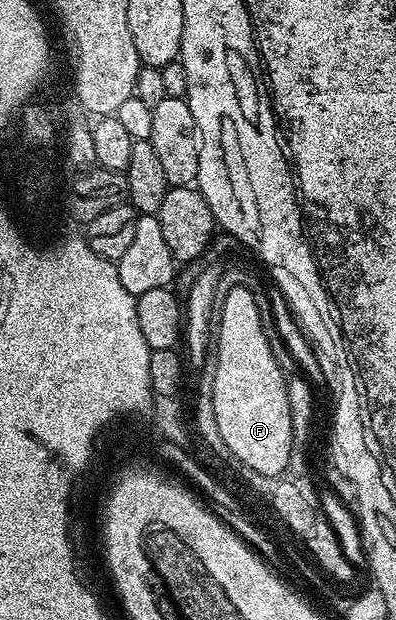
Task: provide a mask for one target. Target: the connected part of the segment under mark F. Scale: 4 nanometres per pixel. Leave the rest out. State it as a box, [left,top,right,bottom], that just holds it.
[209,285,293,477]

